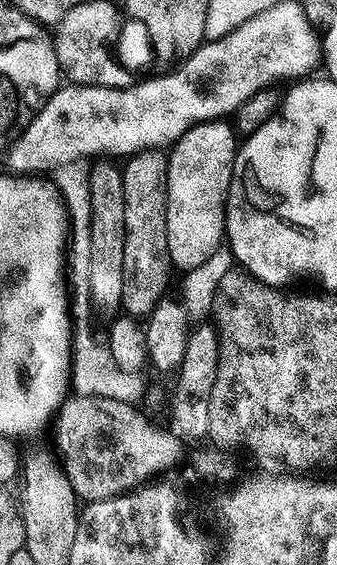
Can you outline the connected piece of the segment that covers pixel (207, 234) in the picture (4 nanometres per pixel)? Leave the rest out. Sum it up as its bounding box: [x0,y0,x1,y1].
[167,120,239,272]

